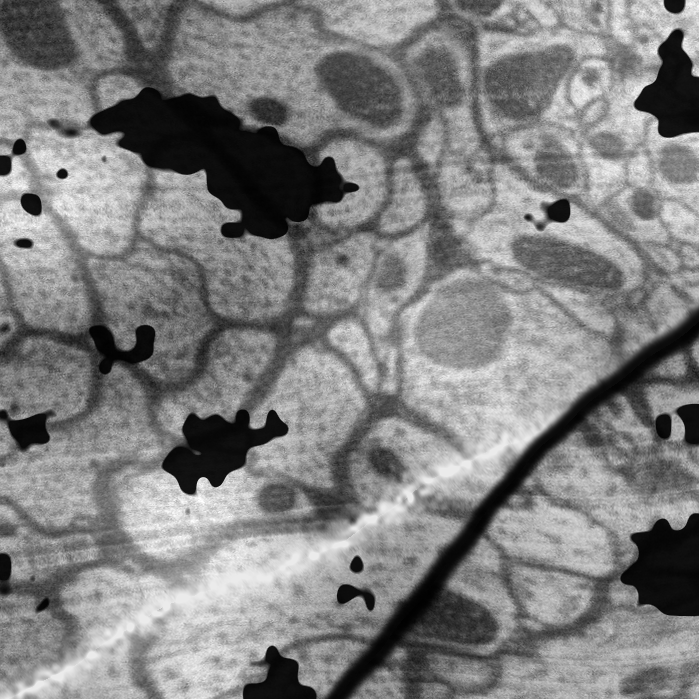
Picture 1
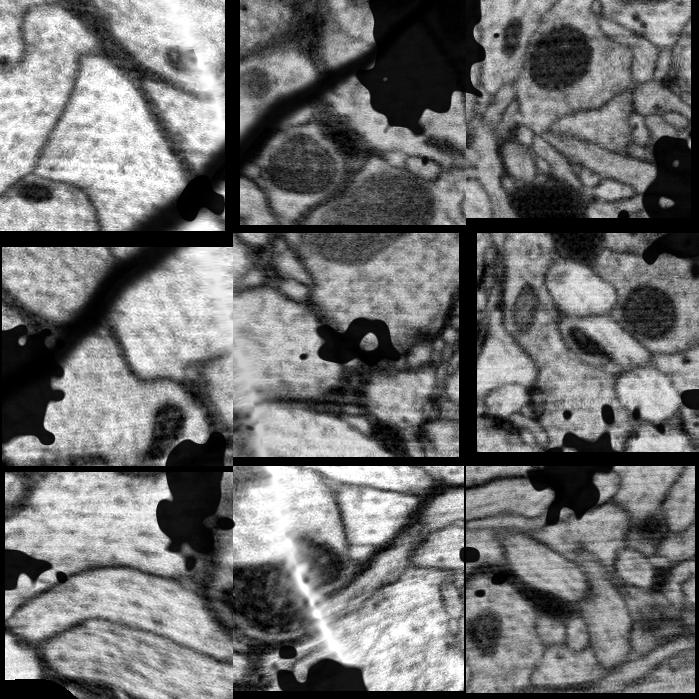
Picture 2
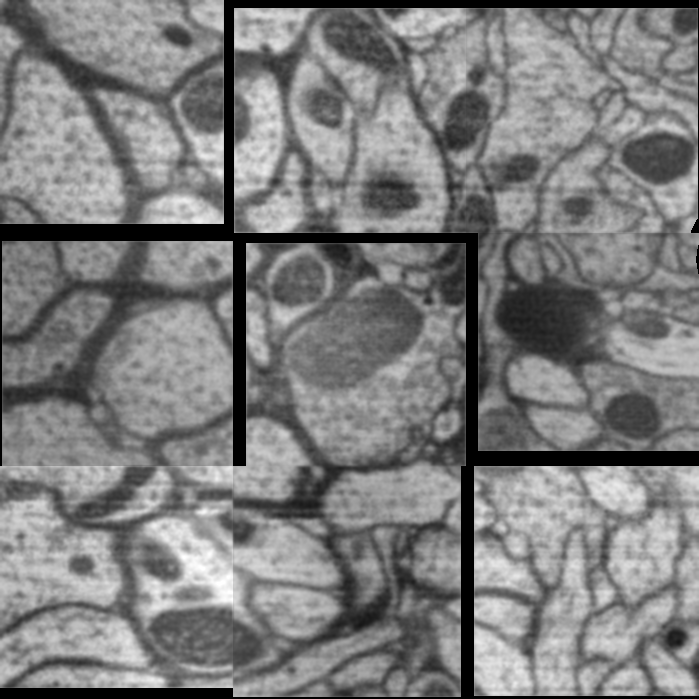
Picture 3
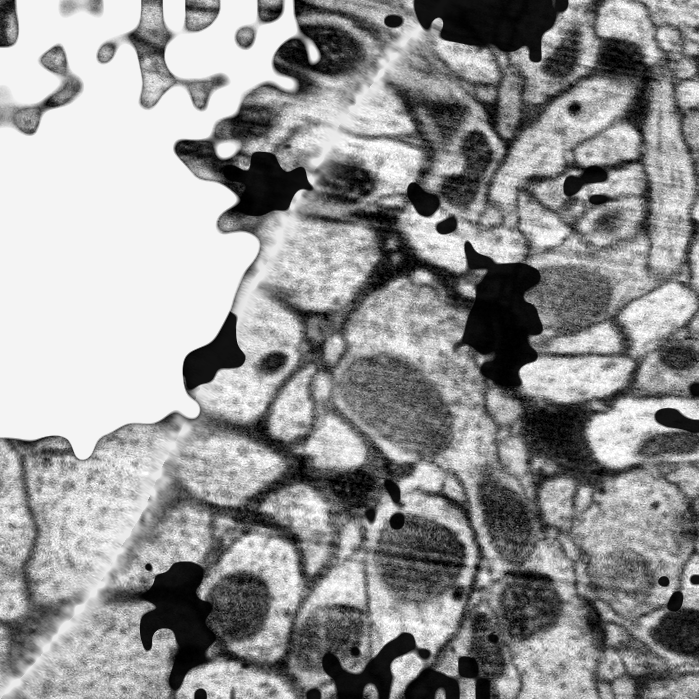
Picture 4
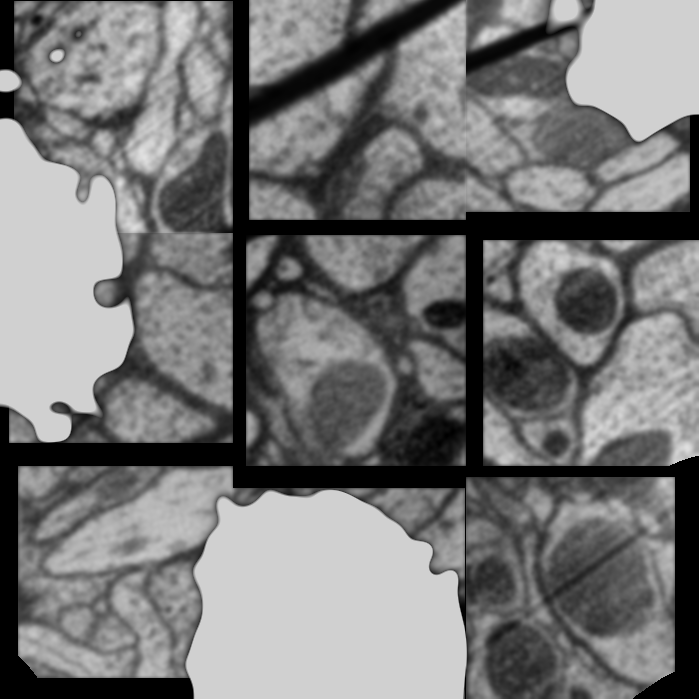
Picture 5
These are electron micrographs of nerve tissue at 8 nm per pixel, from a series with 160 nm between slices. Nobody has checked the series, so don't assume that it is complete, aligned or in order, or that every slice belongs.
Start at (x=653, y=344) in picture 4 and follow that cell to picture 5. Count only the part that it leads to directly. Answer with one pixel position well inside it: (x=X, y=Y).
(x=566, y=190)

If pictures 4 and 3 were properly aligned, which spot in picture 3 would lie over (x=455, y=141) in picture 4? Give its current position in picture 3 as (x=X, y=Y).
(x=341, y=592)

